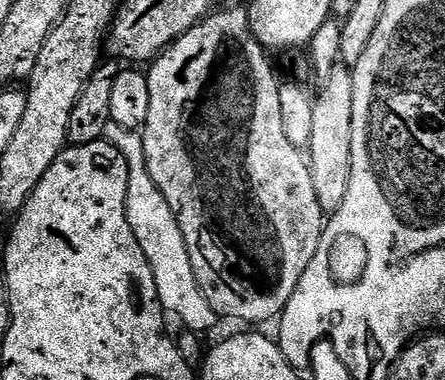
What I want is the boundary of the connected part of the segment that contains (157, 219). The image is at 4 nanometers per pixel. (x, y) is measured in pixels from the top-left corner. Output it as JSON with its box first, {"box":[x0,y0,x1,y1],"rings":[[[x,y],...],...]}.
{"box":[105,120,220,335],"rings":[[[111,120],[106,128],[105,140],[115,145],[128,163],[128,227],[132,227],[132,235],[136,235],[136,243],[140,243],[140,251],[144,251],[148,267],[152,267],[152,279],[156,279],[156,295],[163,310],[169,316],[171,313],[172,316],[179,317],[183,330],[206,335],[209,329],[214,329],[220,324],[220,318],[218,312],[208,303],[208,299],[204,299],[204,291],[200,291],[196,283],[196,271],[192,271],[192,259],[188,259],[188,247],[184,243],[180,223],[176,223],[176,215],[172,215],[172,207],[168,207],[152,175],[148,175],[141,132],[120,127]]]}

